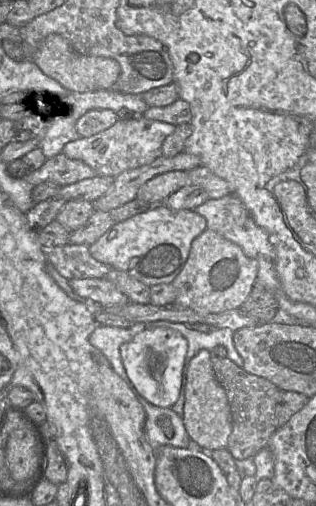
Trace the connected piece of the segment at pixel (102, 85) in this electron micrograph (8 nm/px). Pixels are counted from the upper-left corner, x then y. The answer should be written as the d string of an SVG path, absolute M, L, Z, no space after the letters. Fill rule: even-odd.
M50 34L42 41L32 61L47 76L63 87L75 92L91 92L110 89L120 75L118 62L111 58L85 56L75 52L67 40L59 34Z

